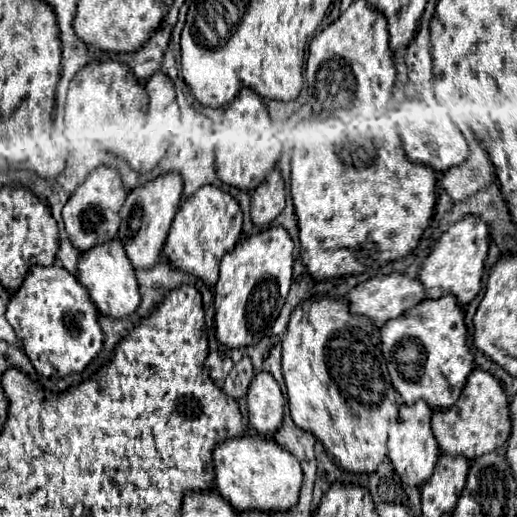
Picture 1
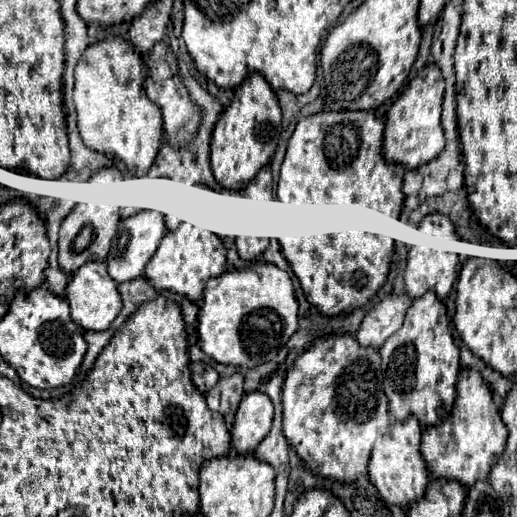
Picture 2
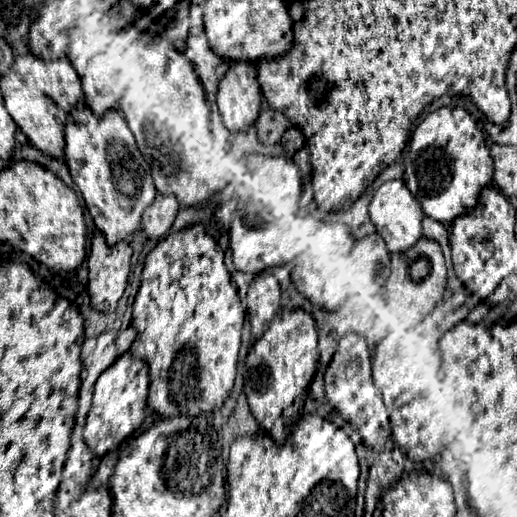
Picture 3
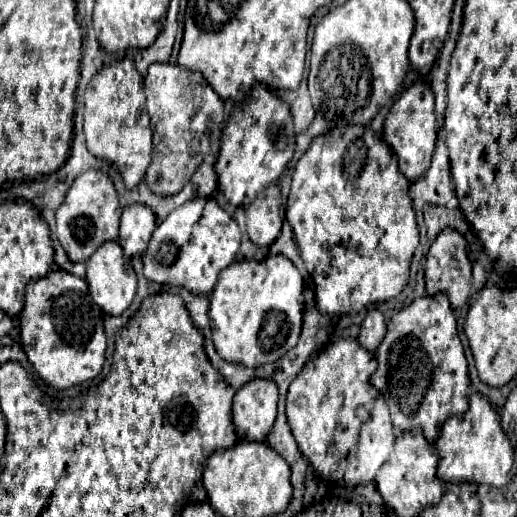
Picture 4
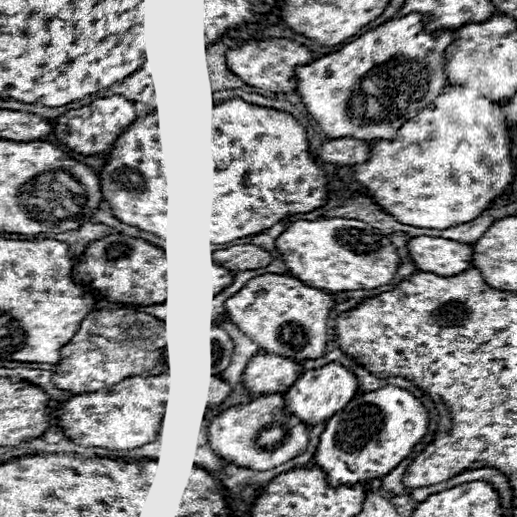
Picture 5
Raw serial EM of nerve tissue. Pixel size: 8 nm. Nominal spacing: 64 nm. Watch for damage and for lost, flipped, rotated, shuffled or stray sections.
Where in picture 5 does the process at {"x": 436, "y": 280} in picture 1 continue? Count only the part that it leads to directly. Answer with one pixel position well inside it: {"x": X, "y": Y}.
{"x": 268, "y": 63}

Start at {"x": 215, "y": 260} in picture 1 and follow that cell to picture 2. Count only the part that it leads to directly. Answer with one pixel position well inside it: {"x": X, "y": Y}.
{"x": 192, "y": 255}

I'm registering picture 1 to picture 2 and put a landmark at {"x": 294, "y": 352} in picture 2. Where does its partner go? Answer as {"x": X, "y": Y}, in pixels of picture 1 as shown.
{"x": 286, "y": 323}

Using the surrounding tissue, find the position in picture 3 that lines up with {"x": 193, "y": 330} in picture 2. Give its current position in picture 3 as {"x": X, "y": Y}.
{"x": 304, "y": 188}

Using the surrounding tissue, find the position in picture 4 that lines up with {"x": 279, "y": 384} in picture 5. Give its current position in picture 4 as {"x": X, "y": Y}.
{"x": 125, "y": 237}

